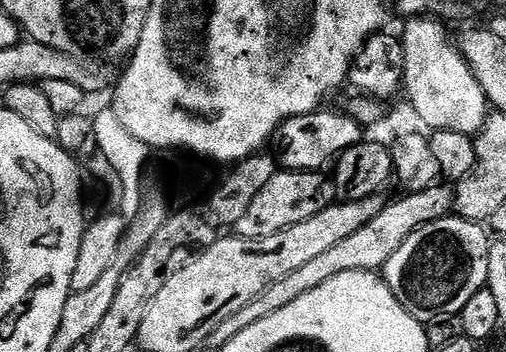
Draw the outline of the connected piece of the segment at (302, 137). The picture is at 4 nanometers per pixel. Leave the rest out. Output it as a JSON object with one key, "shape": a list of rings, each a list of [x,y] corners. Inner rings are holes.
{"shape":[[[320,109],[301,117],[286,119],[273,136],[274,158],[284,171],[317,171],[334,164],[353,145],[364,142],[364,128],[351,115],[339,111]]]}

